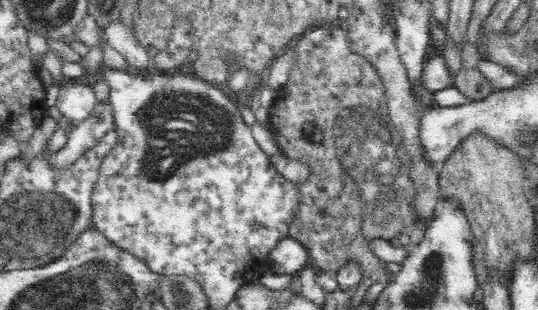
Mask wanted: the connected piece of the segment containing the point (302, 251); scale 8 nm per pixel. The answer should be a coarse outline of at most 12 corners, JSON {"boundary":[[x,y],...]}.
{"boundary":[[288,236],[275,247],[272,273],[294,275],[309,249]]}

